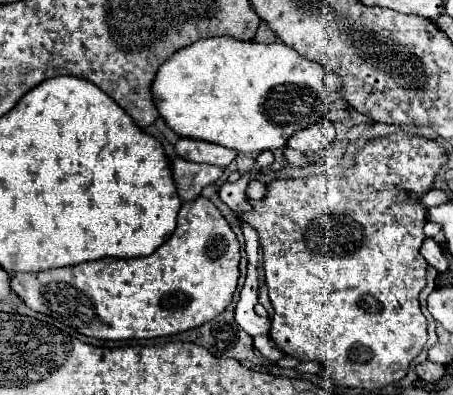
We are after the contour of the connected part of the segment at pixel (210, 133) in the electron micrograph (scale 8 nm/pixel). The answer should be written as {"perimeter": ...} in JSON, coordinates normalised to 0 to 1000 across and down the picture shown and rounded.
{"perimeter":[[[510,91],[439,101],[395,127],[351,172],[338,213],[342,263],[364,309],[413,349],[475,359],[523,385],[585,385],[634,370],[634,354],[678,319],[726,299],[731,309],[770,314],[770,263],[757,248],[757,203],[695,152],[678,152],[634,111],[536,106]]]}

